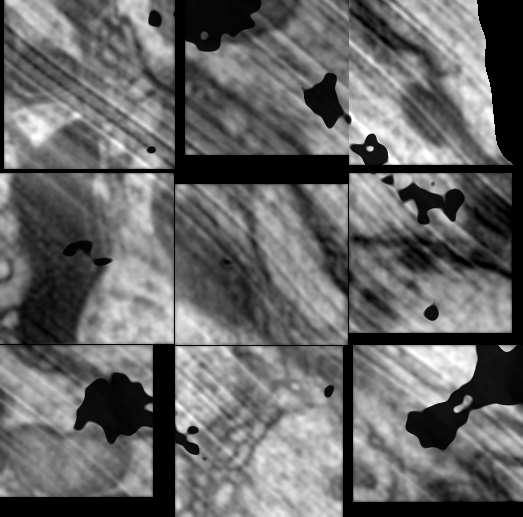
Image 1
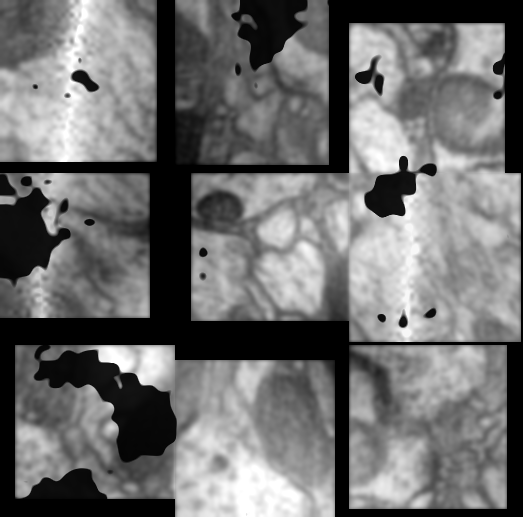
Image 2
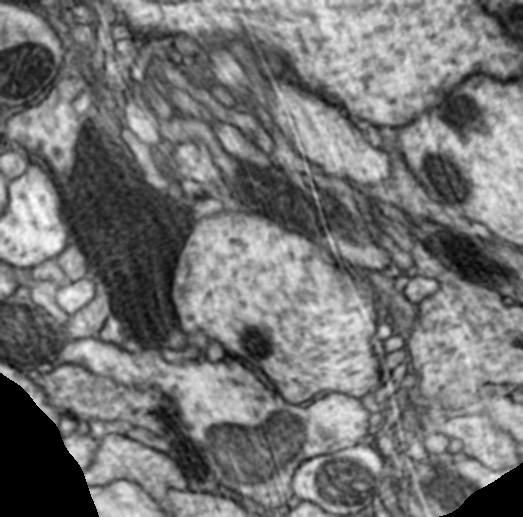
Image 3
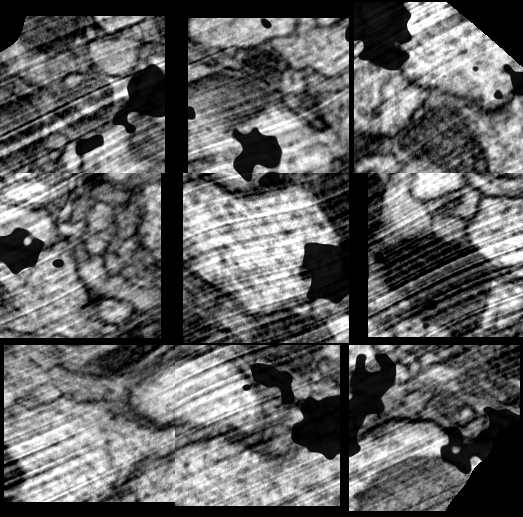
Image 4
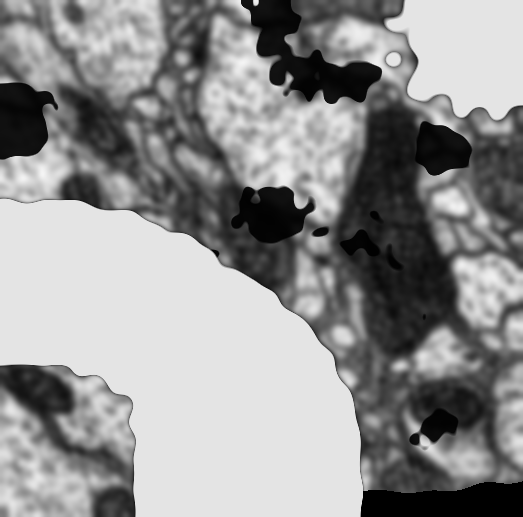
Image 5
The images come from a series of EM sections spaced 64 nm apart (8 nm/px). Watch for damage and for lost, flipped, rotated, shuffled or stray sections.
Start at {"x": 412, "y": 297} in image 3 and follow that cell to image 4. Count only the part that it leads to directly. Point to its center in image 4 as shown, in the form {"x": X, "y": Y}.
{"x": 114, "y": 312}

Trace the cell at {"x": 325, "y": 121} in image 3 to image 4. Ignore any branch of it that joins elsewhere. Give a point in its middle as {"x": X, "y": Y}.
{"x": 210, "y": 391}

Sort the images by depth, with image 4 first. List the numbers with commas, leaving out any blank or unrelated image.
4, 2, 1, 5, 3

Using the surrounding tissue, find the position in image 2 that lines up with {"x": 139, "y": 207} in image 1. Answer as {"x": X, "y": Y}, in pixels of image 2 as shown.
{"x": 251, "y": 374}

